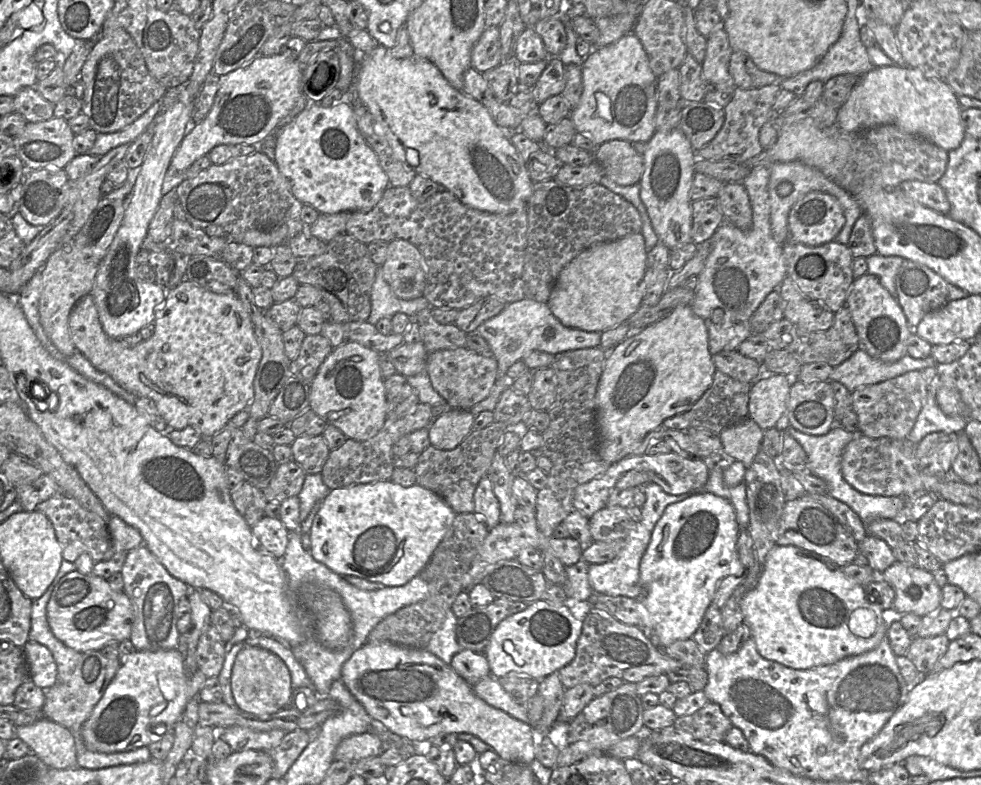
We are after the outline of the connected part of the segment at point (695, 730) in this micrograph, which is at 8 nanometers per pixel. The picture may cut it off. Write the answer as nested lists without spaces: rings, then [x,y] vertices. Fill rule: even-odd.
[[[710,701],[693,714],[677,716],[672,726],[704,742],[719,743],[724,743],[726,733],[733,727],[720,706]]]

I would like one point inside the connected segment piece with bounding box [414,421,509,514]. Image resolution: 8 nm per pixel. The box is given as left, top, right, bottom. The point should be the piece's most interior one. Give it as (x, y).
(453, 475)

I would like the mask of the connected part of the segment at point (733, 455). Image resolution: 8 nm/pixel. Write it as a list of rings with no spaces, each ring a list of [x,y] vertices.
[[[746,418],[725,428],[718,435],[722,453],[730,460],[742,462],[747,468],[761,450],[764,430],[752,419]]]

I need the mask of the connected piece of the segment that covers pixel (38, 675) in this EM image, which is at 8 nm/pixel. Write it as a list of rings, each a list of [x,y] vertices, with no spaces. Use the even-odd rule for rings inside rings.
[[[29,641],[23,646],[30,679],[36,686],[47,690],[58,681],[58,670],[50,650],[37,642]]]

